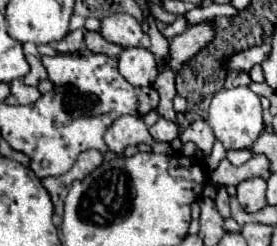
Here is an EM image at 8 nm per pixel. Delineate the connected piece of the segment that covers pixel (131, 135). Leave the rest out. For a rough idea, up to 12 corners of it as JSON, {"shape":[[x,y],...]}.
{"shape":[[119,116],[105,132],[111,152],[153,144],[141,116]]}

